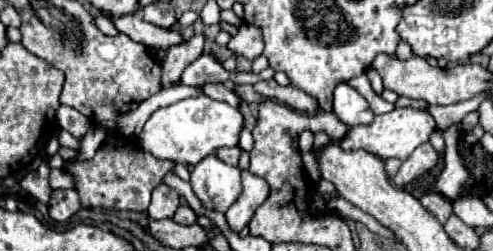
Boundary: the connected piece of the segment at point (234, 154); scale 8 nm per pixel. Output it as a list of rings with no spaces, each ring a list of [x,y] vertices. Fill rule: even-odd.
[[[221,147],[221,151],[213,151],[213,155],[215,157],[219,157],[221,161],[225,161],[225,163],[229,163],[229,165],[237,165],[237,161],[239,161],[239,153],[241,153],[241,149],[239,147]]]

